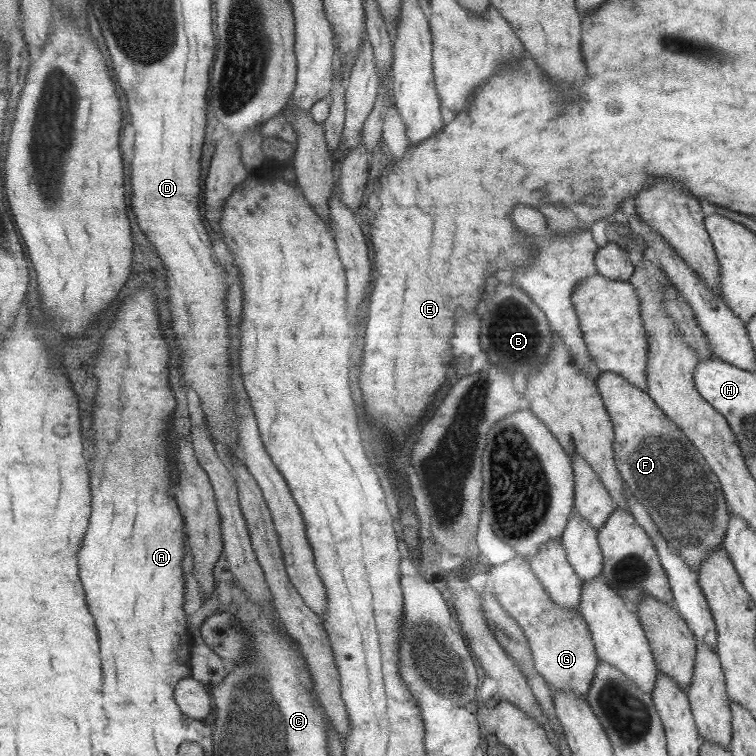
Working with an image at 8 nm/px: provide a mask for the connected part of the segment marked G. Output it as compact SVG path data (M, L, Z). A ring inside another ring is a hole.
M517 555L508 562L488 566L487 574L493 579L490 590L496 595L498 603L508 611L512 619L516 619L516 623L528 637L536 670L554 691L572 690L576 696L588 698L588 688L592 686L592 678L596 676L599 659L588 624L579 610L560 608L550 600L525 557Z

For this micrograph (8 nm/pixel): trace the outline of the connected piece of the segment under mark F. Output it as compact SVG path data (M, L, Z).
M600 372L601 376L596 380L597 390L600 392L603 404L605 405L606 411L613 422L614 432L615 432L615 446L614 448L614 458L616 459L616 466L624 479L626 484L626 499L628 499L629 511L632 514L635 521L640 524L644 531L650 535L650 539L656 547L656 552L659 556L659 561L662 567L668 575L668 582L670 583L670 588L674 597L674 607L680 612L680 616L684 618L686 624L692 630L692 634L696 636L696 640L699 642L704 642L708 644L711 650L717 654L716 644L718 644L717 628L712 612L710 612L710 606L702 589L699 585L698 568L700 564L708 558L708 554L712 554L712 548L722 548L722 542L726 534L726 528L728 528L728 522L731 520L731 514L729 513L729 506L725 501L725 494L722 490L719 478L712 472L712 469L708 466L705 458L702 456L696 447L694 447L690 440L685 436L684 432L677 427L676 423L668 419L668 416L664 415L664 412L654 403L654 400L648 396L646 392L640 391L640 388L635 388L631 382L626 381L622 376L614 372Z

